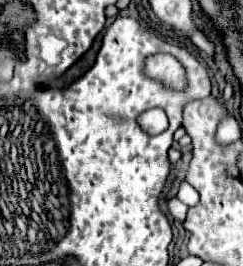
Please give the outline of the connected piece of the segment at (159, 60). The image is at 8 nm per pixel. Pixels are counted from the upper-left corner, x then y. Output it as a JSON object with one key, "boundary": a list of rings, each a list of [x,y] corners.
{"boundary":[[[156,54],[145,60],[145,74],[161,80],[163,84],[174,90],[186,87],[185,69],[169,54]]]}

